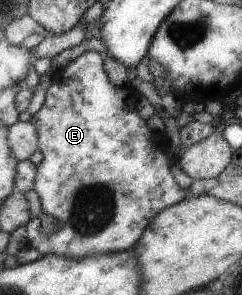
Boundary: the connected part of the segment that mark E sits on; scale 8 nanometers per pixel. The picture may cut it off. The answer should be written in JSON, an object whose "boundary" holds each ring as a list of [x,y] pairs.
{"boundary":[[[86,51],[75,60],[70,61],[64,68],[53,72],[52,84],[46,90],[46,98],[41,109],[32,116],[32,123],[37,127],[38,132],[38,150],[44,156],[43,161],[37,167],[34,190],[39,195],[42,202],[42,213],[47,216],[53,216],[55,220],[63,222],[63,227],[59,232],[52,236],[43,236],[41,234],[41,220],[35,217],[29,224],[26,224],[28,234],[28,245],[36,248],[42,255],[58,254],[62,257],[71,257],[80,259],[86,256],[99,253],[122,251],[134,246],[142,238],[146,228],[164,209],[181,202],[187,197],[193,196],[188,188],[179,186],[179,176],[175,176],[175,164],[177,156],[167,144],[163,144],[163,136],[159,136],[159,131],[151,128],[151,120],[143,116],[143,95],[139,94],[135,84],[121,85],[118,87],[112,83],[111,78],[105,67],[104,56],[97,51]]]}

